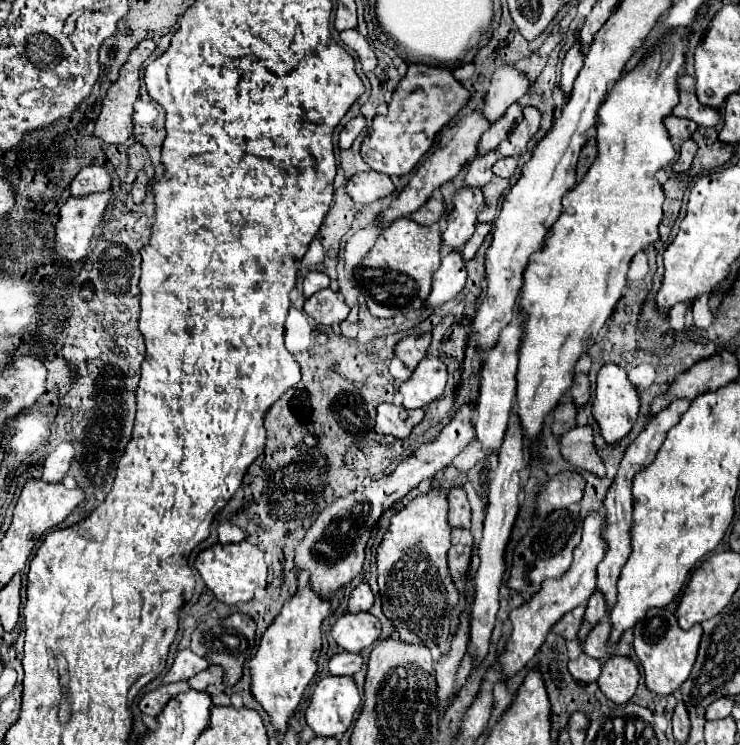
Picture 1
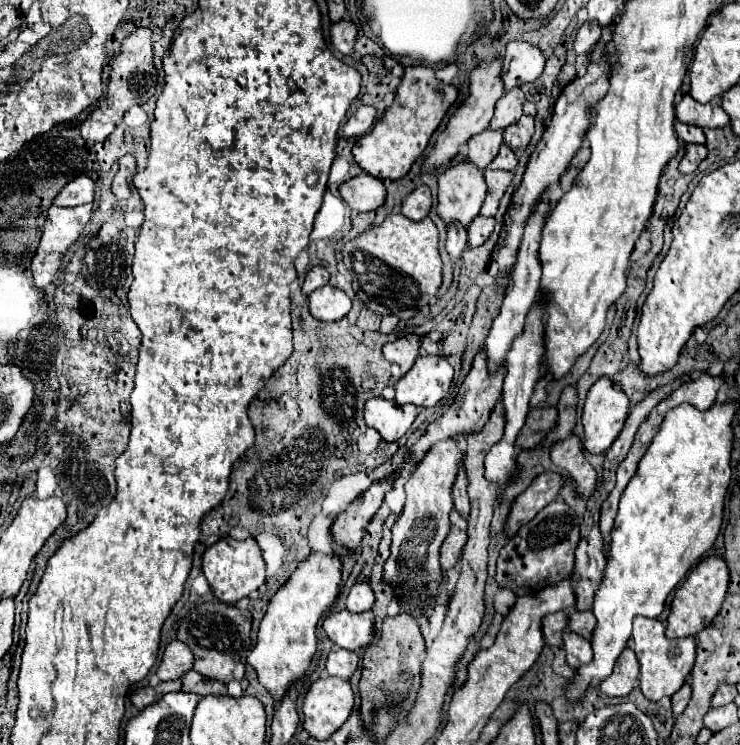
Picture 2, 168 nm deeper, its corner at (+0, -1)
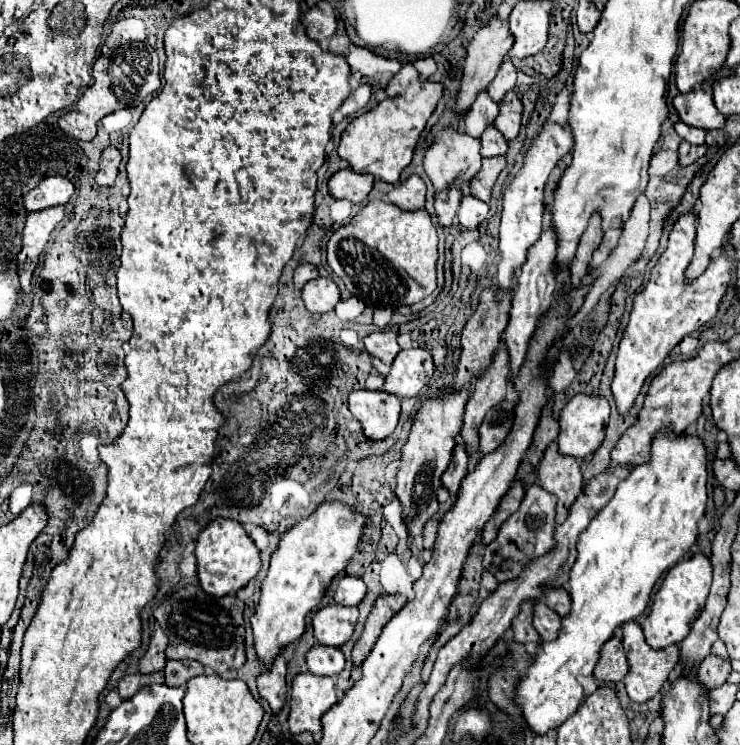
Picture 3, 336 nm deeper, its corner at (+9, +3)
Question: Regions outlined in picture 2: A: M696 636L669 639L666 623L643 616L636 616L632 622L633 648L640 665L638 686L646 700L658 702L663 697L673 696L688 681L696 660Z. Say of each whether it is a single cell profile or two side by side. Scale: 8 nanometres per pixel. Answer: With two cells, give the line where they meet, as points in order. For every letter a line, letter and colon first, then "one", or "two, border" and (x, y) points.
A: one

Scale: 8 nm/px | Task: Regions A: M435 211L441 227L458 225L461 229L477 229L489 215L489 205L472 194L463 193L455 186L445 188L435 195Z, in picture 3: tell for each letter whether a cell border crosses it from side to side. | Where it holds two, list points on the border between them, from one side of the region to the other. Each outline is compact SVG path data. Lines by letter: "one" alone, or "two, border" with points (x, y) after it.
A: two, border (462, 192), (457, 207), (456, 223)

